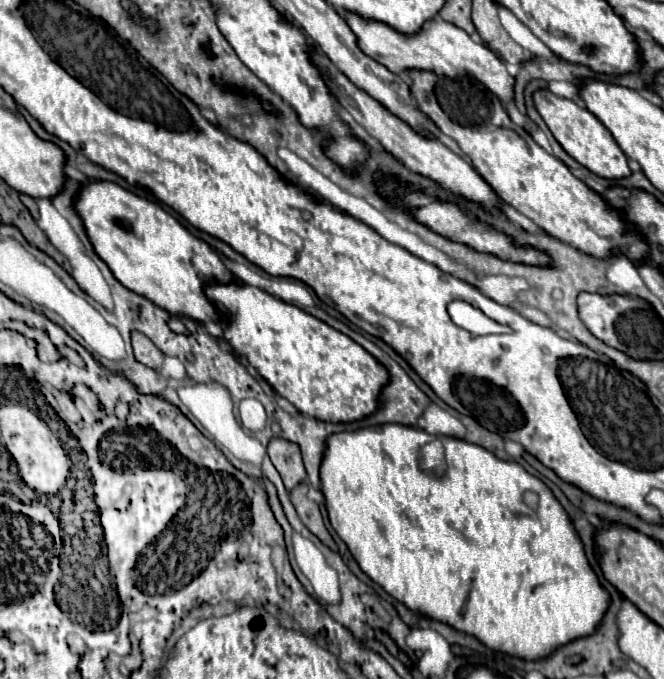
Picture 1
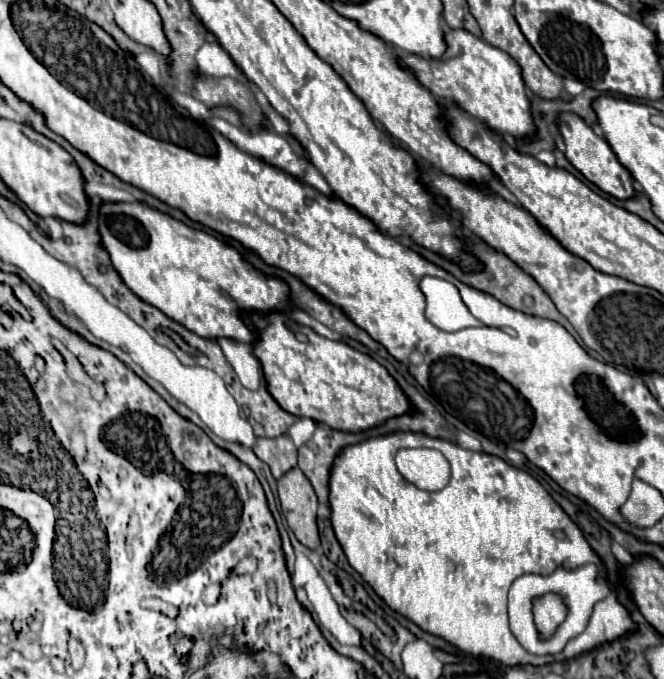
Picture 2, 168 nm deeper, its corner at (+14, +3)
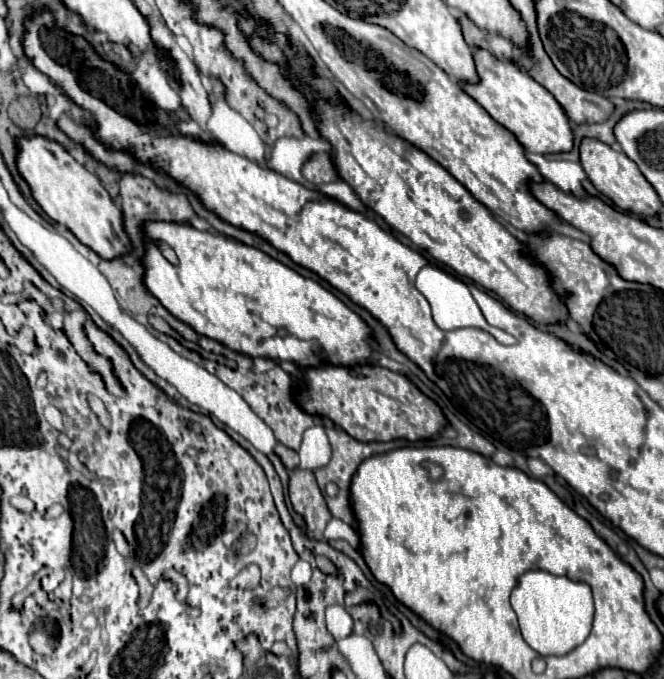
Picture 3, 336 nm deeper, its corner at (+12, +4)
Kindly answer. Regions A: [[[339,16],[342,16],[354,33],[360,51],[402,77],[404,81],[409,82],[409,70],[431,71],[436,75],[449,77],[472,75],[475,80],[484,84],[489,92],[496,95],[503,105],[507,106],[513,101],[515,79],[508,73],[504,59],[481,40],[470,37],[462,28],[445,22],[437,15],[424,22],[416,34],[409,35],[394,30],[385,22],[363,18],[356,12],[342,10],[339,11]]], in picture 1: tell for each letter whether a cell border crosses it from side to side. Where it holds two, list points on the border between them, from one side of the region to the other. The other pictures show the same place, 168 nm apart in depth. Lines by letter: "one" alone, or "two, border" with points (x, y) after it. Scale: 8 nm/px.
A: one

